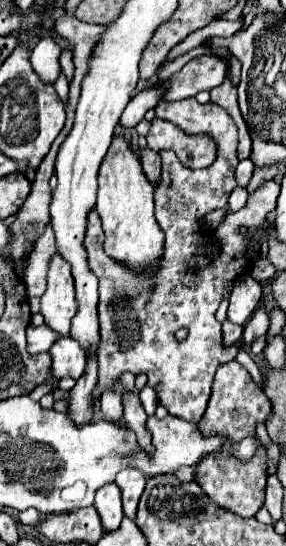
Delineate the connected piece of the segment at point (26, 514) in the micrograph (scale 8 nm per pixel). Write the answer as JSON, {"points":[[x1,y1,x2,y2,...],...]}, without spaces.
{"points":[[28,509,28,511,22,511,18,515,18,521,25,525,35,525,41,521,46,521,50,515,48,513,38,513,36,509]]}

